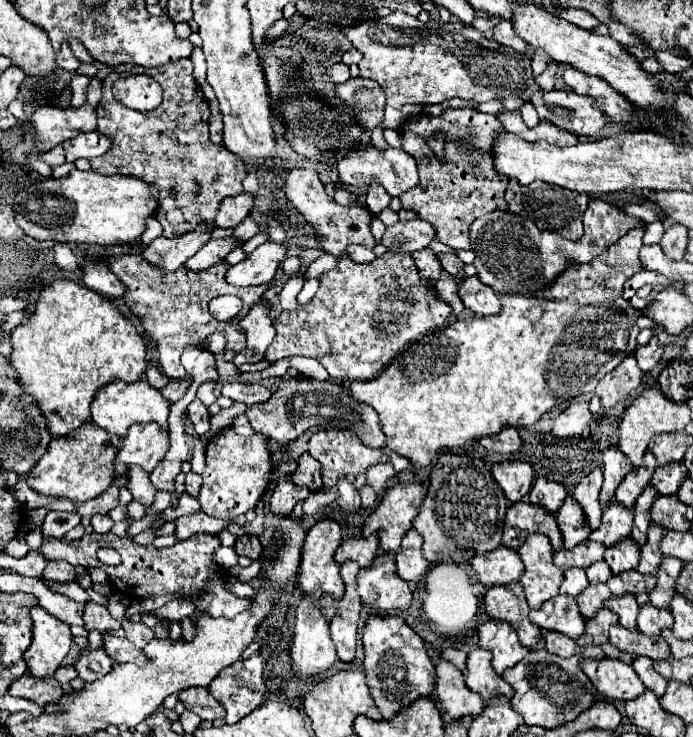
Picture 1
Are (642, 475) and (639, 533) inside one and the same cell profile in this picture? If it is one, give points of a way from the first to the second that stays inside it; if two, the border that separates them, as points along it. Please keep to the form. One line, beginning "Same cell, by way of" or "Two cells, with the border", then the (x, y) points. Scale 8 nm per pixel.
Two cells, with the border (633, 509), (634, 505), (636, 504), (636, 501), (638, 500), (638, 497), (644, 492), (644, 489), (647, 488), (647, 486), (650, 484)

